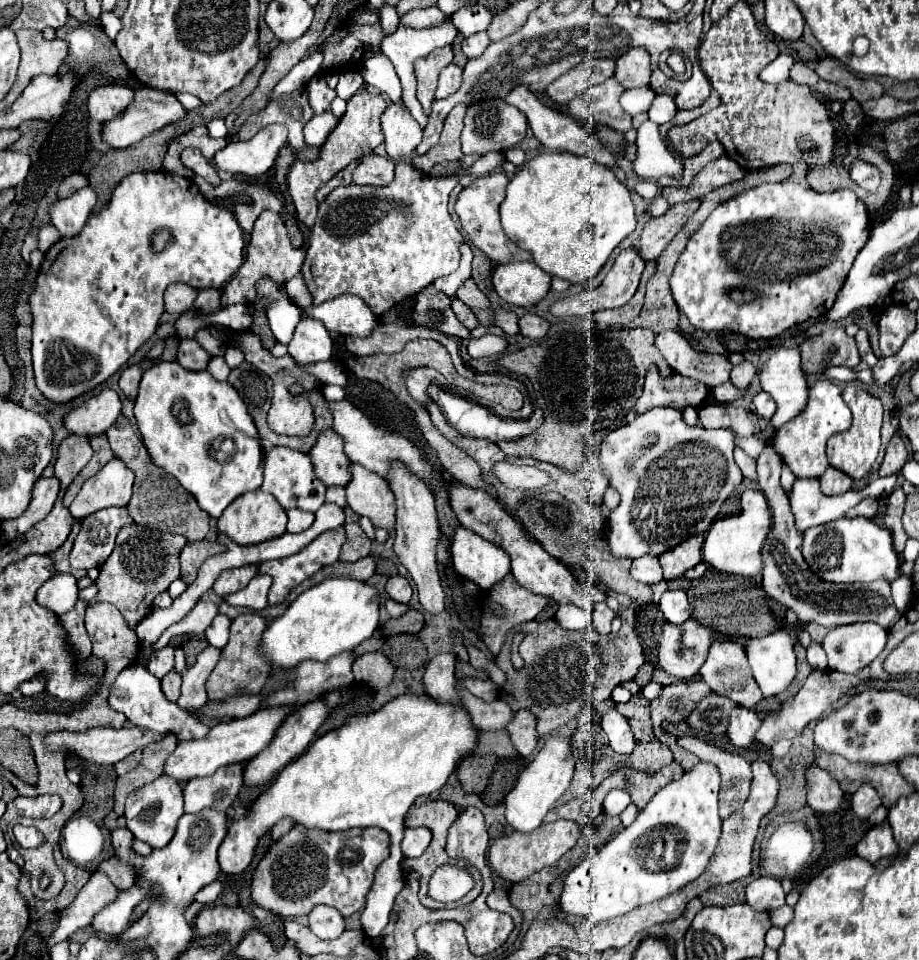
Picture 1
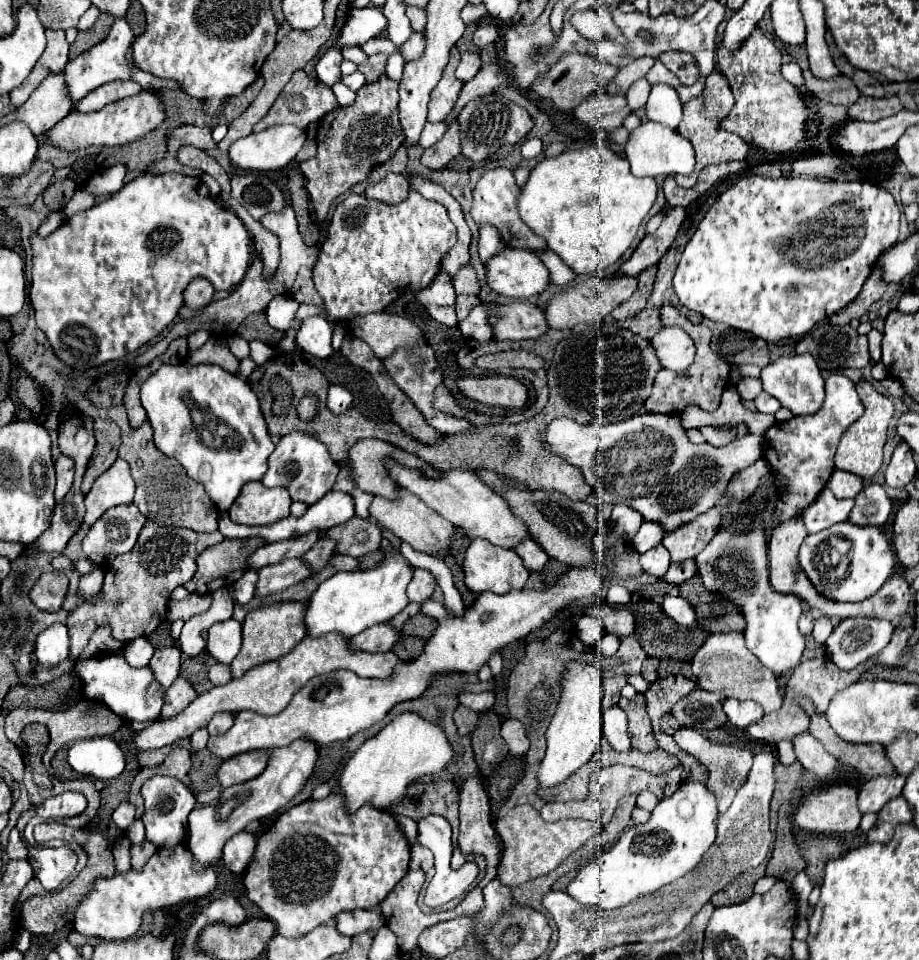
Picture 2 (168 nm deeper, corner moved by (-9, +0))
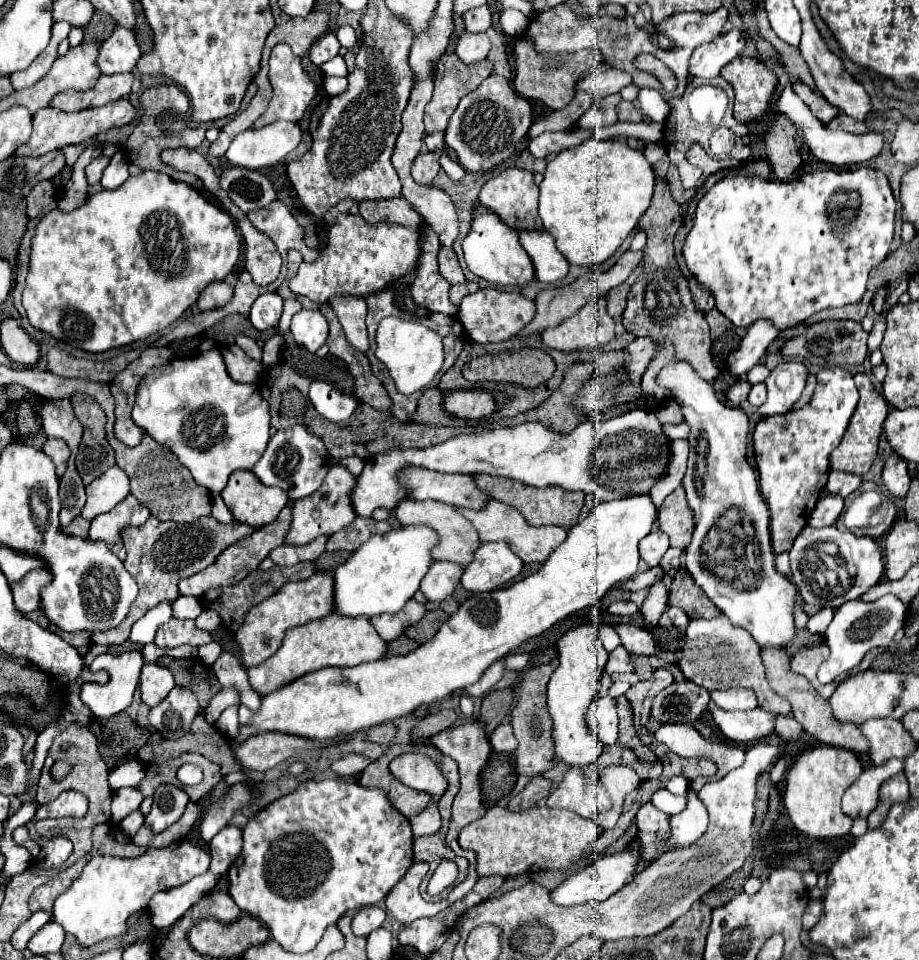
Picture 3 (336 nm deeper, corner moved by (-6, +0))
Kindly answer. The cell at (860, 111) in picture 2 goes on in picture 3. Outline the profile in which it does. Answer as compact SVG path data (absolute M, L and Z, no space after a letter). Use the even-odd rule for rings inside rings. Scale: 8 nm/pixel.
M839 113L833 121L827 123L829 129L843 129L843 131L851 131L851 133L867 133L869 131L869 121L859 121L853 119L845 113Z

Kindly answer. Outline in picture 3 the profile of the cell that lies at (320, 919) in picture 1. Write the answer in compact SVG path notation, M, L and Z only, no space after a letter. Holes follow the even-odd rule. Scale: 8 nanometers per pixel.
M363 907L353 917L353 923L351 923L353 933L361 935L361 937L367 937L371 931L381 927L385 917L387 917L387 913L381 907Z

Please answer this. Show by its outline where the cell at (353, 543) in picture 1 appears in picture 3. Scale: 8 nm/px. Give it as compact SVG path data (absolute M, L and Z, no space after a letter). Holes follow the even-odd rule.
M357 517L353 523L349 523L349 527L343 527L341 531L337 531L329 537L327 551L339 551L339 549L355 551L369 537L373 537L377 533L387 533L389 529L391 529L391 525L387 521L375 521L371 517L367 517L367 519Z

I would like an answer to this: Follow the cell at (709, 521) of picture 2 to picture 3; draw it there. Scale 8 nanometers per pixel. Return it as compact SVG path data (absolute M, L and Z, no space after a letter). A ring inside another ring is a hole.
M679 485L661 505L661 531L671 539L671 547L685 549L693 537L693 509L685 499L685 489Z

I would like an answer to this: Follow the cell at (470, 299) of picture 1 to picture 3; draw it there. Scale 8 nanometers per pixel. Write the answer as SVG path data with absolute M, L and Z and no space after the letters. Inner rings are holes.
M441 249L439 251L439 273L451 283L451 285L461 285L465 283L463 269L459 267L457 255L453 249Z

